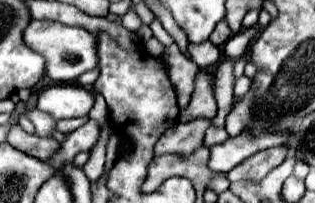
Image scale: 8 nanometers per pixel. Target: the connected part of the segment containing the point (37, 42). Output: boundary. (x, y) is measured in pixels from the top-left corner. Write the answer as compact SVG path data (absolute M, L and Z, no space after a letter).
M31 21L25 29L25 43L45 55L45 71L55 81L75 81L81 73L97 67L97 35L83 27L69 27L55 21Z

